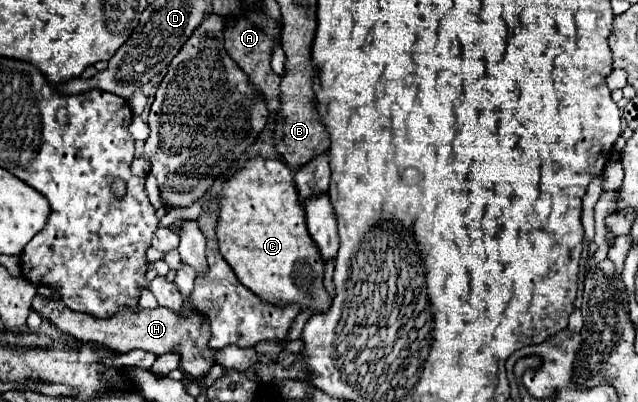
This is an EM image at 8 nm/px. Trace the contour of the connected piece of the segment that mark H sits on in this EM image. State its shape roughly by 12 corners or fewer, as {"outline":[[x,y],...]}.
{"outline":[[61,301],[33,309],[79,341],[181,355],[191,377],[215,365],[209,321],[155,307],[101,321]]}

